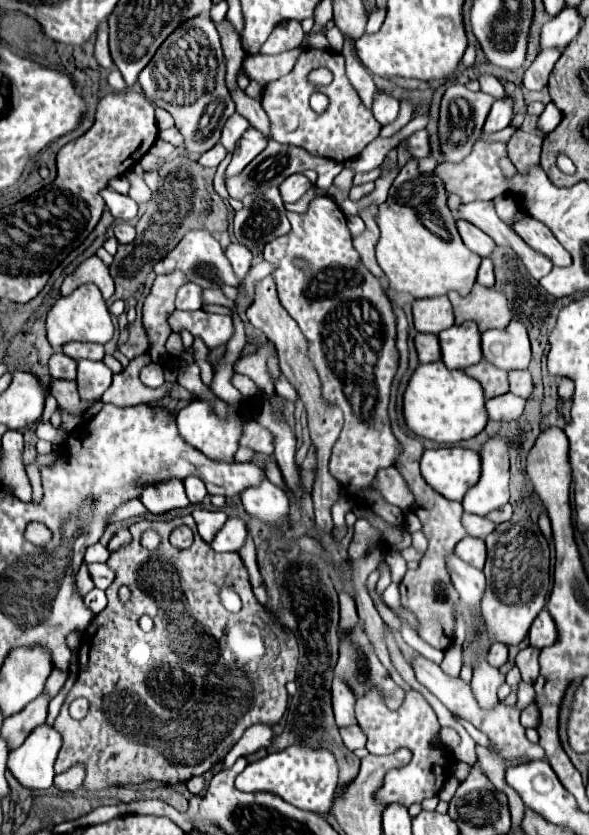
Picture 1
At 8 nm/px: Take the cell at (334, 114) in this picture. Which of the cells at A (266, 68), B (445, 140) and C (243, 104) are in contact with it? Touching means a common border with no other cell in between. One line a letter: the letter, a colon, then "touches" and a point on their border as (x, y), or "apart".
A: touches (288, 72)
B: apart
C: touches (267, 117)

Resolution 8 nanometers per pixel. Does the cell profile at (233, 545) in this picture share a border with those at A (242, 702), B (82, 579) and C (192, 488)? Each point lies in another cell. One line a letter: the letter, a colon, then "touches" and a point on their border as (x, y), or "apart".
A: touches (222, 552)
B: apart
C: apart

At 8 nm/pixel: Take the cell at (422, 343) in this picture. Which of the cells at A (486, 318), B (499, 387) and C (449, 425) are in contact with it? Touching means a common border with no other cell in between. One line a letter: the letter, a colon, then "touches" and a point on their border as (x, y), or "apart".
A: apart
B: apart
C: touches (430, 362)

